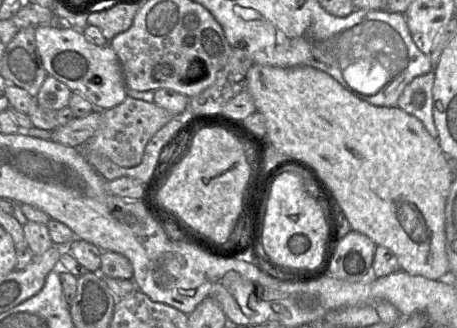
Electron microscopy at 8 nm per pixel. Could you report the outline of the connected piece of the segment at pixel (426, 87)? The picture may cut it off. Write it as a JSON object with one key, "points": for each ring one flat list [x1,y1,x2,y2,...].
{"points":[[435,72,414,78,400,95,397,107,419,119,428,133,438,141,438,130,433,121,433,85]]}

